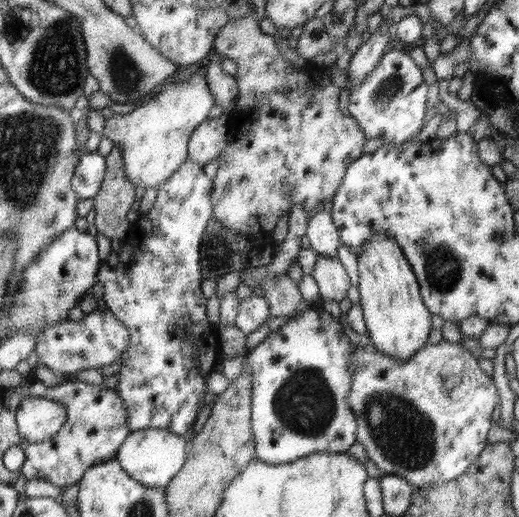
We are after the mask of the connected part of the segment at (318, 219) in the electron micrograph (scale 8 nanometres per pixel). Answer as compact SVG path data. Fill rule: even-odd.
M323 210L313 214L307 220L305 234L306 247L317 252L318 257L337 257L337 250L342 243L329 212Z

